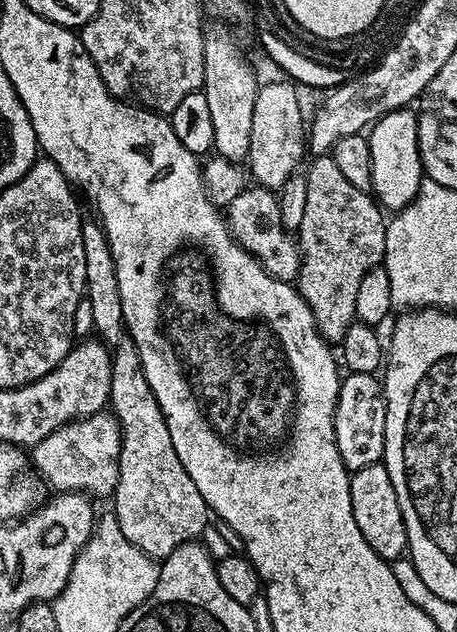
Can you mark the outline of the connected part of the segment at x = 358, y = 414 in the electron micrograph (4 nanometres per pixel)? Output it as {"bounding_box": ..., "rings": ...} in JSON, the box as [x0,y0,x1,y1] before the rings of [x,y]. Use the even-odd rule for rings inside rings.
{"bounding_box":[335,372,387,471],"rings":[[[348,372],[339,382],[339,398],[335,404],[335,434],[337,435],[337,449],[348,471],[361,467],[369,467],[382,462],[385,451],[385,411],[387,400],[383,394],[383,382],[373,373]]]}

